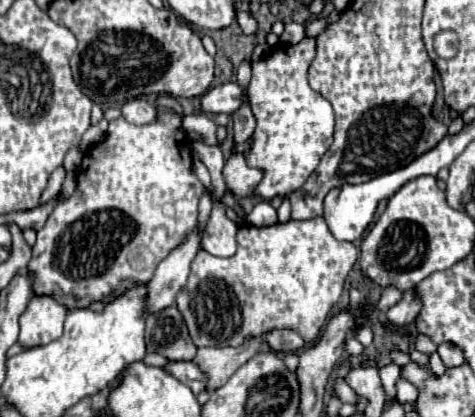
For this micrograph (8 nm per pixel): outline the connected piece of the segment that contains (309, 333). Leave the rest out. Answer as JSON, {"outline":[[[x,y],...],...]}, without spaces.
{"outline":[[[323,217],[307,221],[291,219],[285,225],[271,227],[243,225],[237,237],[239,247],[233,257],[221,259],[201,249],[191,263],[187,285],[177,293],[177,309],[187,323],[193,343],[197,347],[235,347],[247,337],[265,335],[273,329],[295,329],[307,343],[313,343],[343,291],[347,273],[359,259],[359,249],[349,241],[337,241]]]}

